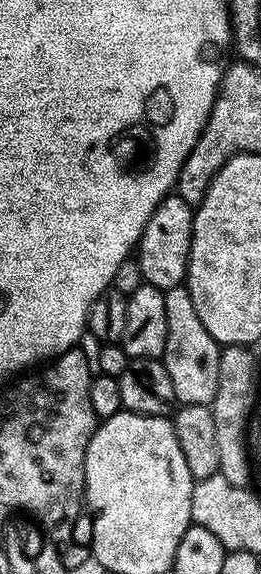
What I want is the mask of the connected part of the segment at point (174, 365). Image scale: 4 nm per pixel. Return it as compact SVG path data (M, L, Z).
M186 284L165 292L165 320L169 331L165 334L165 351L162 355L165 371L173 383L175 400L179 405L209 405L217 395L217 383L221 371L221 347L205 331L205 323L197 316L197 307L189 295Z

